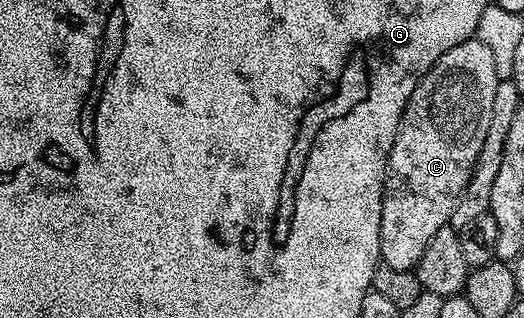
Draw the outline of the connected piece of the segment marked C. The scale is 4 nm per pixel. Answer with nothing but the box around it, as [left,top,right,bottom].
[380,38,500,271]

